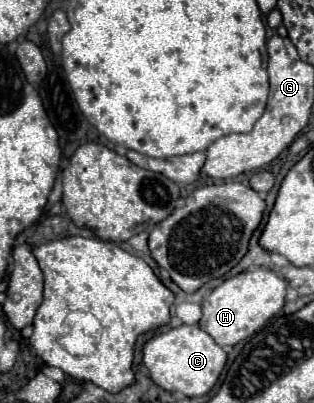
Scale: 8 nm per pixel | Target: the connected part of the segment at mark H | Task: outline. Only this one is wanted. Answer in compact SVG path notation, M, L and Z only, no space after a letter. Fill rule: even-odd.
M257 267L255 271L243 271L235 277L229 277L219 287L215 287L211 295L201 303L203 317L199 321L199 327L207 331L213 341L224 350L239 343L245 345L255 331L263 328L273 315L281 311L285 303L285 289L287 281L267 267Z

